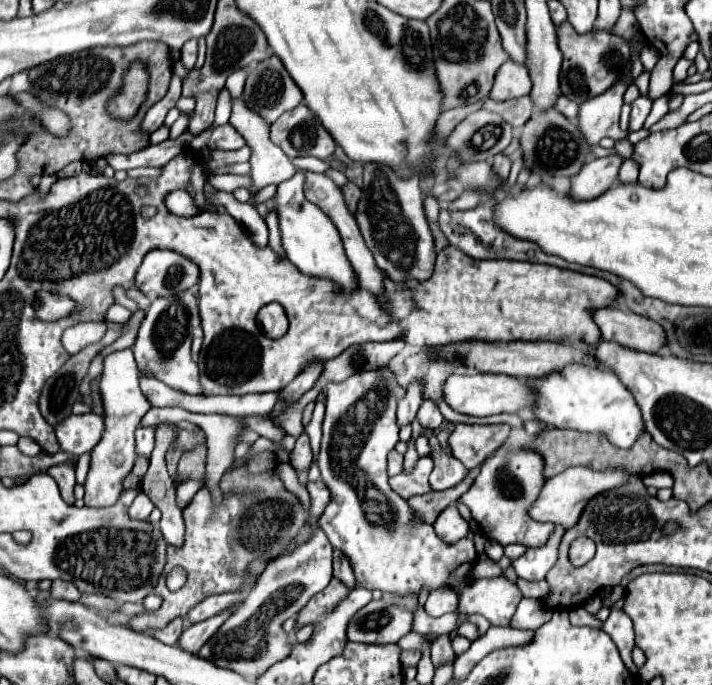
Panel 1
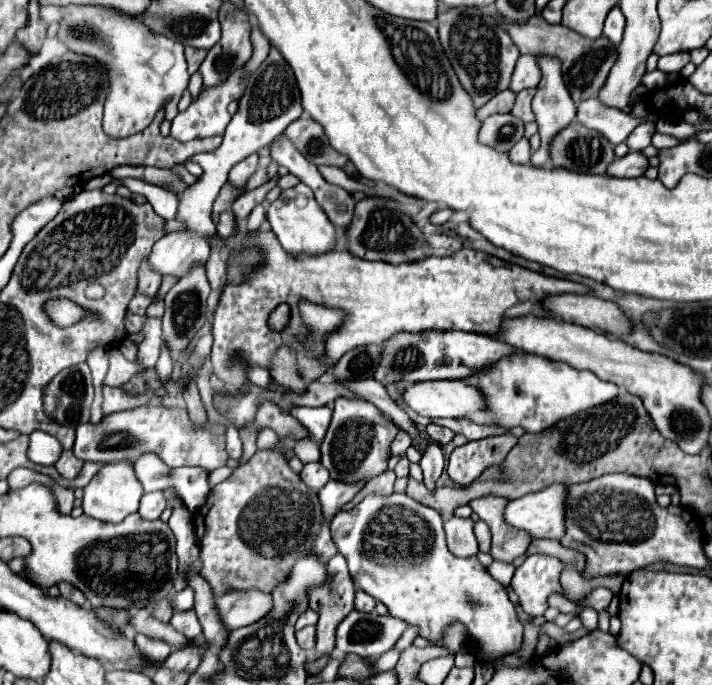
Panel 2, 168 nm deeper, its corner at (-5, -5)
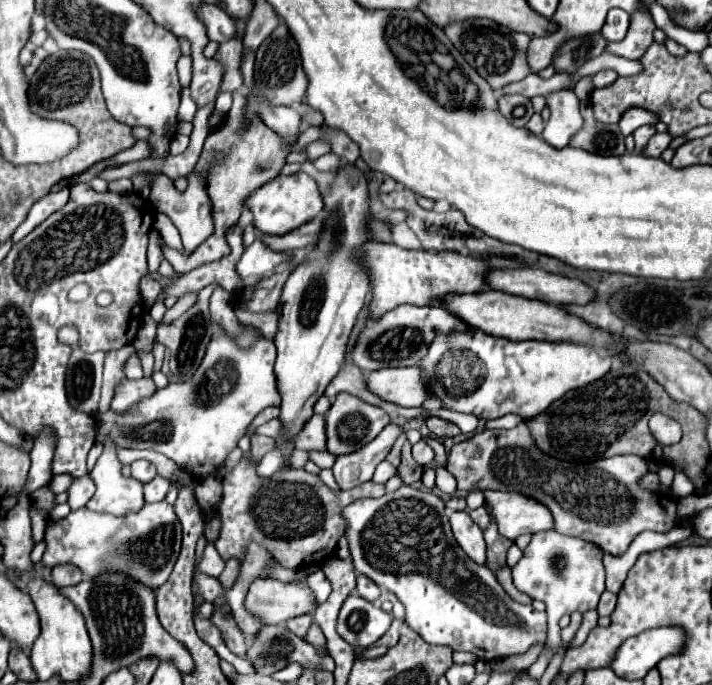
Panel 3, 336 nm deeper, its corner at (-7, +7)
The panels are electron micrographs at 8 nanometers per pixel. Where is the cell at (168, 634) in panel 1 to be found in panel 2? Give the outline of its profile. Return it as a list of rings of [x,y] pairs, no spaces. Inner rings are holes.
[[[145,634],[135,636],[135,646],[139,648],[139,652],[143,652],[143,656],[147,656],[147,660],[155,660],[155,664],[161,664],[171,652],[171,646],[167,642],[149,638]]]

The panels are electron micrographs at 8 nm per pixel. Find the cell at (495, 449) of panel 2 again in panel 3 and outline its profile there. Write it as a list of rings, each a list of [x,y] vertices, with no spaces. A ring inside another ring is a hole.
[[[521,422],[513,430],[483,430],[469,440],[463,440],[455,444],[449,452],[447,470],[455,476],[459,490],[509,490],[509,492],[521,492],[529,494],[531,498],[541,500],[555,518],[555,530],[565,536],[583,538],[587,542],[597,544],[601,550],[609,554],[623,554],[631,540],[643,532],[669,532],[677,524],[677,500],[671,500],[669,496],[659,496],[657,492],[651,492],[641,486],[641,478],[649,474],[649,466],[641,456],[613,456],[613,458],[599,458],[595,462],[563,462],[551,456],[545,456],[535,444],[533,438]]]

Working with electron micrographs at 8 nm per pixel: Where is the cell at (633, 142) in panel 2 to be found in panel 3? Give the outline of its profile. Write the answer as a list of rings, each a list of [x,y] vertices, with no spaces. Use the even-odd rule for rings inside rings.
[[[641,126],[633,132],[633,138],[635,138],[635,144],[637,144],[637,152],[641,152],[641,148],[647,144],[647,140],[655,134],[655,126]]]

